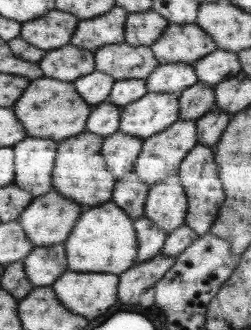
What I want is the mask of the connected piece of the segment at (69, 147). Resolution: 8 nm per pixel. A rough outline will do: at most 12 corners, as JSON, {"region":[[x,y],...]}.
{"region":[[103,136],[59,142],[52,191],[88,208],[111,200],[116,179]]}

